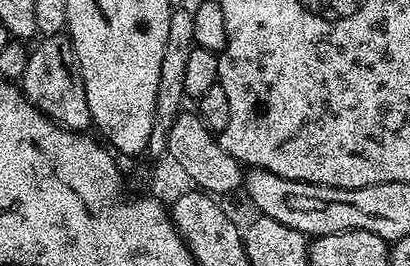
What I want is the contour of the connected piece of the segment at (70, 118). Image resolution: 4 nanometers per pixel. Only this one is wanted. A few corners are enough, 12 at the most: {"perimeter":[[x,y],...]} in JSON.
{"perimeter":[[70,37],[29,52],[24,95],[64,129],[92,128]]}

